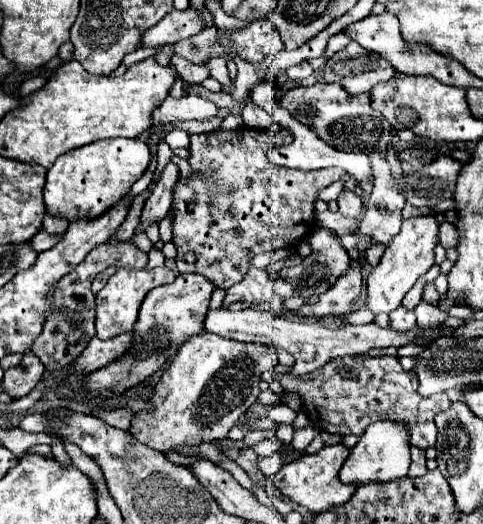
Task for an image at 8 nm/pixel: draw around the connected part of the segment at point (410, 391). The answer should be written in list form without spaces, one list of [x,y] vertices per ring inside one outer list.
[[[352,355],[352,357],[338,357],[332,359],[330,363],[326,363],[322,369],[308,373],[308,375],[276,375],[276,379],[282,383],[284,389],[290,391],[298,391],[304,397],[304,411],[312,423],[312,427],[316,427],[318,431],[326,431],[332,435],[362,435],[364,429],[370,423],[388,419],[388,421],[396,421],[396,423],[404,423],[408,427],[408,435],[410,435],[410,445],[420,447],[420,449],[430,449],[436,443],[436,435],[438,429],[434,425],[434,417],[442,411],[448,409],[450,399],[446,393],[440,393],[440,397],[430,397],[430,399],[422,399],[416,389],[418,389],[418,379],[412,371],[404,371],[402,365],[398,363],[396,357],[362,357],[362,355]]]

